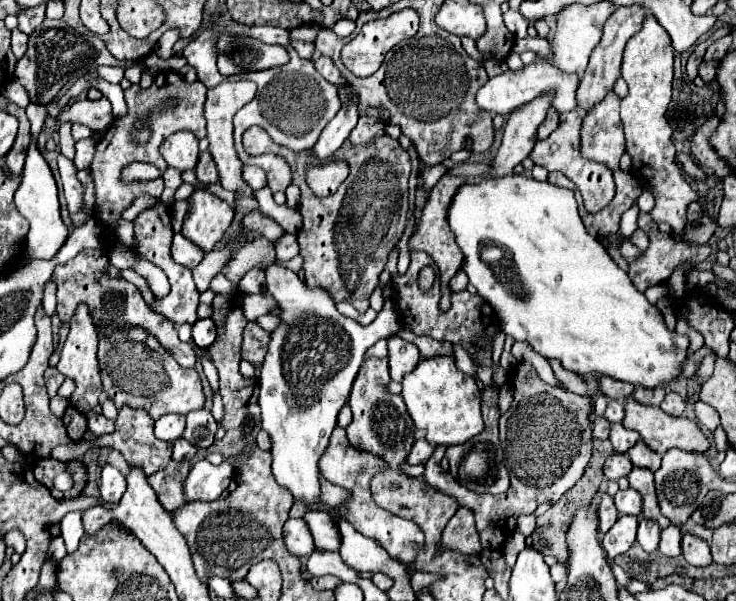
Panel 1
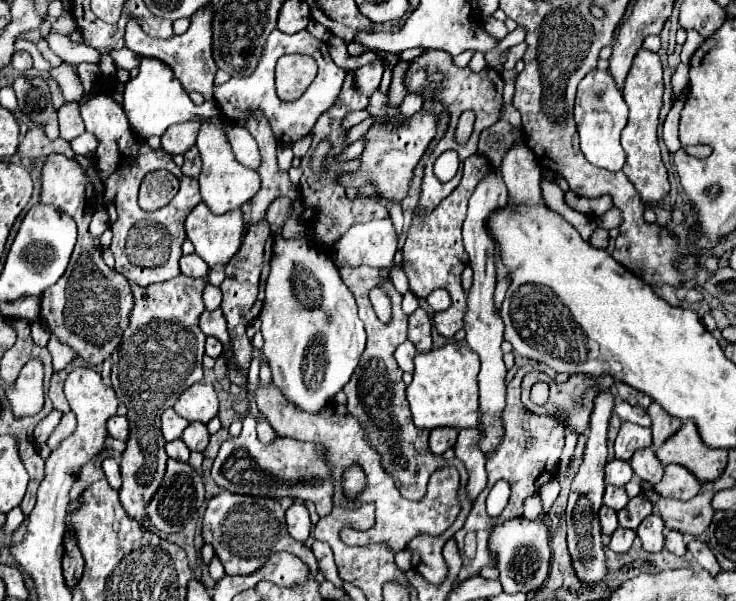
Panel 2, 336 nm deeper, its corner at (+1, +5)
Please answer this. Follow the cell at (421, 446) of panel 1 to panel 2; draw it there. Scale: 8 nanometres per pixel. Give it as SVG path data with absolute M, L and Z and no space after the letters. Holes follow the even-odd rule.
M446 344L442 348L416 354L414 378L406 388L406 398L410 402L412 420L418 428L428 428L430 432L430 452L444 454L454 446L458 430L479 423L478 373L479 357L464 344Z

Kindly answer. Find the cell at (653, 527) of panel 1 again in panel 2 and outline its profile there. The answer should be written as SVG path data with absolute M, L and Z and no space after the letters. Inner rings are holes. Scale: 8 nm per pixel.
M654 512L650 516L646 516L640 526L636 528L644 550L648 552L660 552L664 546L664 522L662 518Z

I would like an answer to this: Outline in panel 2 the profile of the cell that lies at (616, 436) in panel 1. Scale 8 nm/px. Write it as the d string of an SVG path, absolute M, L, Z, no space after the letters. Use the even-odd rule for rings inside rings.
M622 422L622 428L618 432L618 438L614 442L616 458L628 460L636 450L652 446L652 434L650 428L642 428L630 422Z

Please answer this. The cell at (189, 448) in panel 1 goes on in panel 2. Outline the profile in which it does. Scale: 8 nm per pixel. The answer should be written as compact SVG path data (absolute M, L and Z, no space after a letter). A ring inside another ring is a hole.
M172 440L166 444L166 454L174 460L180 460L180 462L188 462L188 456L190 456L190 450L188 446L182 442L182 440Z

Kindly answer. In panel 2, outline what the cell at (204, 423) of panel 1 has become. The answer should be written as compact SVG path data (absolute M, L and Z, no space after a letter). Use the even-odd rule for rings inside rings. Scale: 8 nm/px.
M190 422L188 428L182 432L182 440L186 442L186 446L194 452L204 452L204 448L208 446L210 434L208 428L202 422Z

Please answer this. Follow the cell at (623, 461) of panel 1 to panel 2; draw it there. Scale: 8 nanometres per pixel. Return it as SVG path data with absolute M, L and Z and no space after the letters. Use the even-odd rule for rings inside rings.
M612 460L606 464L606 484L612 486L624 486L630 478L632 478L632 468L630 462L622 462L622 460Z

